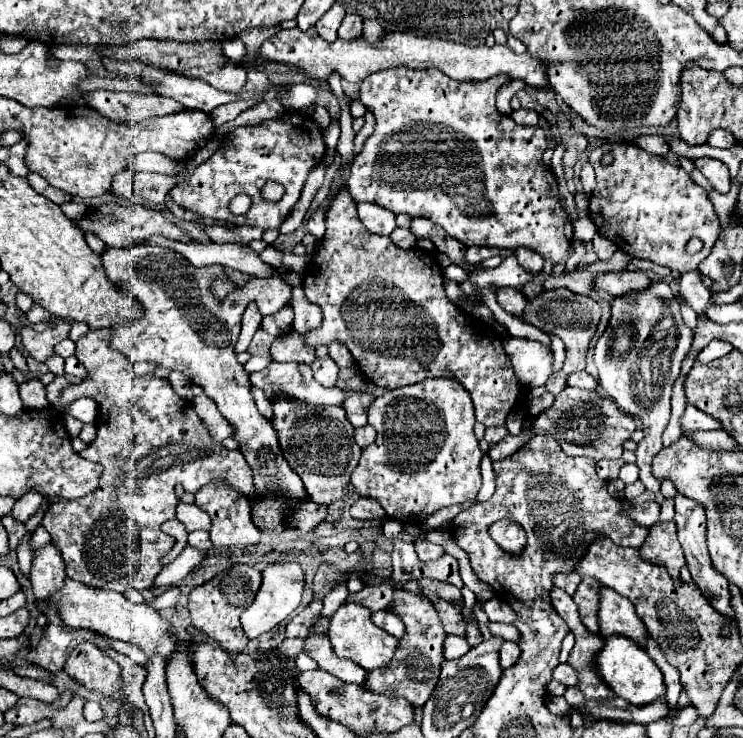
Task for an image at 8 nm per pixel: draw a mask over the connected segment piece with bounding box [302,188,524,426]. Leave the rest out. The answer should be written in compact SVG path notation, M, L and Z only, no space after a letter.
M348 188L340 190L330 204L324 240L320 240L304 274L304 294L322 310L322 324L316 330L302 334L304 344L308 348L322 344L330 346L332 342L344 344L360 366L360 374L376 386L392 390L422 382L424 378L454 376L470 392L476 420L484 426L502 426L508 412L516 408L518 396L520 400L524 396L510 358L504 354L500 334L492 334L490 326L478 322L448 300L444 292L444 276L436 258L420 248L402 250L390 240L390 236L368 234L356 214L356 204L352 202Z

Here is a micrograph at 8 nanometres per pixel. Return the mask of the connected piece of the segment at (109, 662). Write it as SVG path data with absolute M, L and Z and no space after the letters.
M92 642L76 646L68 656L64 670L98 694L116 698L122 690L120 666L112 658L104 656L98 646L92 646Z

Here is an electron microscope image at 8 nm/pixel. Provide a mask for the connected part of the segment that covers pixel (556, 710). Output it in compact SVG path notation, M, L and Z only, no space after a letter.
M548 696L548 708L552 714L560 716L570 708L570 704L564 700L564 696Z

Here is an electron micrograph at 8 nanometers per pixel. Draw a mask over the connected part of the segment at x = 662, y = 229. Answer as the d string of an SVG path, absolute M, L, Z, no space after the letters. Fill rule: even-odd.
M612 136L592 148L590 164L596 170L596 190L590 196L590 218L598 232L628 252L632 258L646 258L670 270L690 272L710 254L718 240L720 226L708 194L692 182L680 168L668 164L662 156L648 154L624 138ZM612 154L612 162L604 164L602 156ZM690 238L700 238L704 248L696 254L686 252Z

